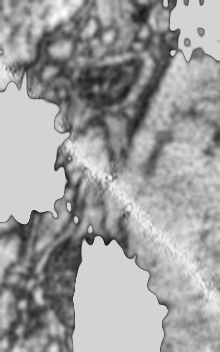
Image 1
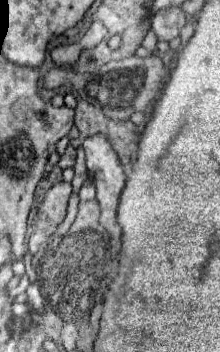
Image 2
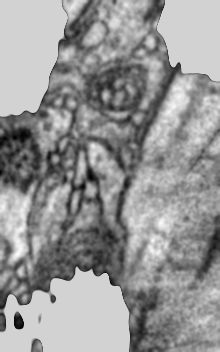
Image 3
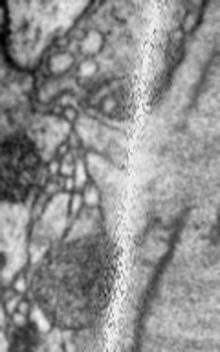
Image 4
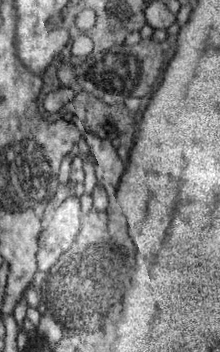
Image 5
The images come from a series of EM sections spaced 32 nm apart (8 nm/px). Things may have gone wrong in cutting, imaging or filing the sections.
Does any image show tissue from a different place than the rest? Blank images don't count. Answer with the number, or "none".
none

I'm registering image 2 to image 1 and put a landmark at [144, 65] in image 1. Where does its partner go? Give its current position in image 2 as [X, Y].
[150, 70]

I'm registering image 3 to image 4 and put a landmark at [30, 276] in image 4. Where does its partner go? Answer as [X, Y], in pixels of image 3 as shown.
[32, 267]

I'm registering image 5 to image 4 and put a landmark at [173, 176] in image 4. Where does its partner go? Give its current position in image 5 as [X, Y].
[165, 170]

